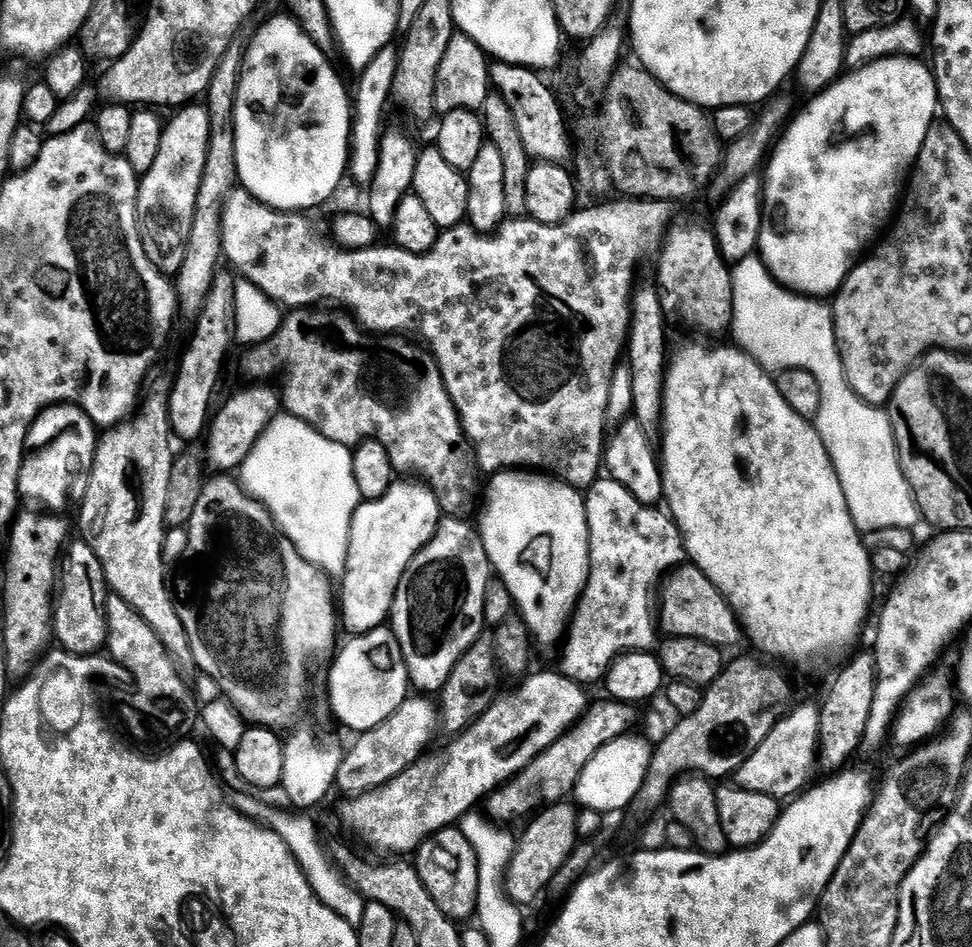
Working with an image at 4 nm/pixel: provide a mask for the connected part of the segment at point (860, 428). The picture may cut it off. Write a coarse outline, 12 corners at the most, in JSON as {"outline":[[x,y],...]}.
{"outline":[[756,254],[731,274],[731,339],[814,374],[814,423],[856,529],[915,529],[891,415],[850,386],[831,307]]}

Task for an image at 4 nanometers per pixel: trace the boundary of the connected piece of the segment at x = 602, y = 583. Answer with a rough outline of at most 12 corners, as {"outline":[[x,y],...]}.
{"outline":[[617,480],[584,505],[592,569],[562,672],[601,683],[657,647],[652,591],[680,528]]}

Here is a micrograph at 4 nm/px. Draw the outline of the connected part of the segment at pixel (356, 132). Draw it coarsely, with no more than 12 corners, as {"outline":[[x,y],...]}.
{"outline":[[397,49],[358,73],[348,145],[350,180],[378,174],[384,111],[393,99]]}

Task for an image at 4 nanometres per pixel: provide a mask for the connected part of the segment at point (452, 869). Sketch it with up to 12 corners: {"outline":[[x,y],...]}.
{"outline":[[459,827],[414,853],[430,898],[475,917],[480,859]]}

